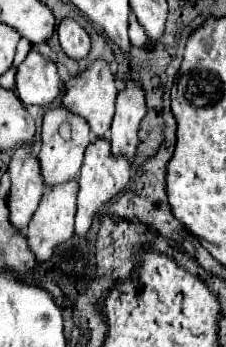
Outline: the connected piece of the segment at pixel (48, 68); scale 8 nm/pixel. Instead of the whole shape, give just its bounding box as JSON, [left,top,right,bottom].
[17,49,61,107]

